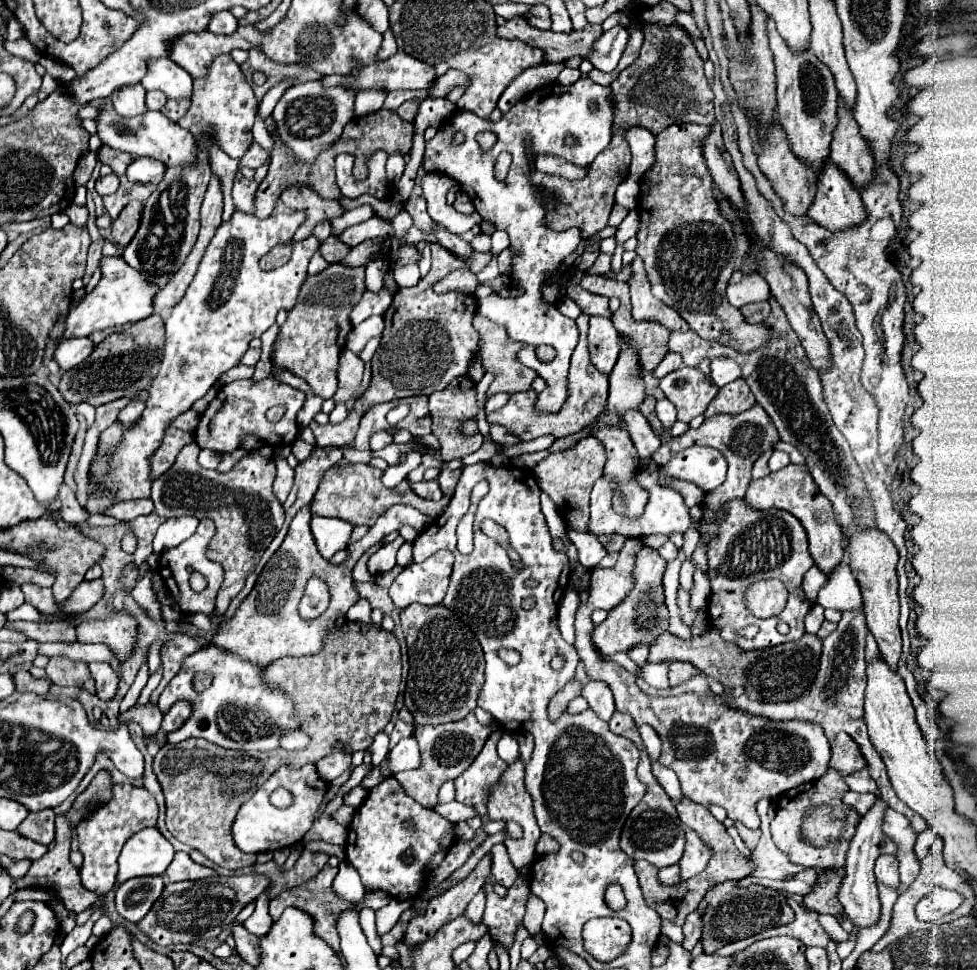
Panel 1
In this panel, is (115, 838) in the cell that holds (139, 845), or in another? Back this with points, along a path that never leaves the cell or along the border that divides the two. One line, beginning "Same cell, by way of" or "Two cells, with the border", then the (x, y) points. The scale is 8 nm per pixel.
Two cells, with the border (116, 882), (118, 873), (117, 861), (125, 843), (141, 829), (156, 827)

